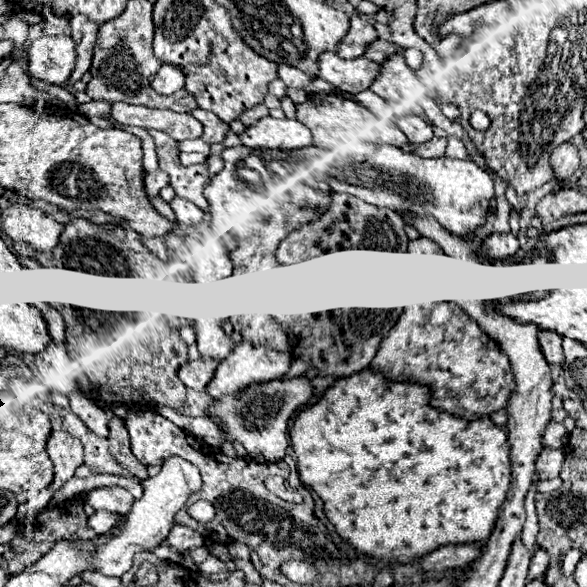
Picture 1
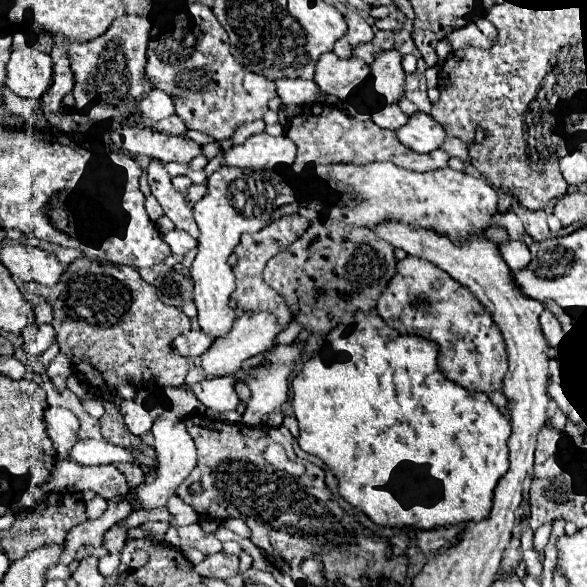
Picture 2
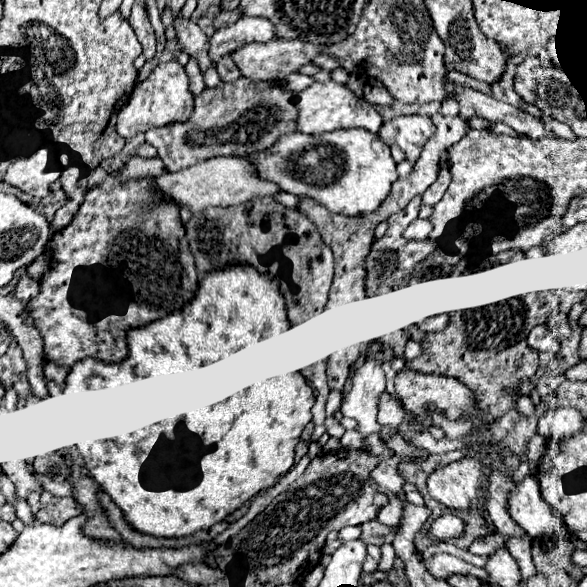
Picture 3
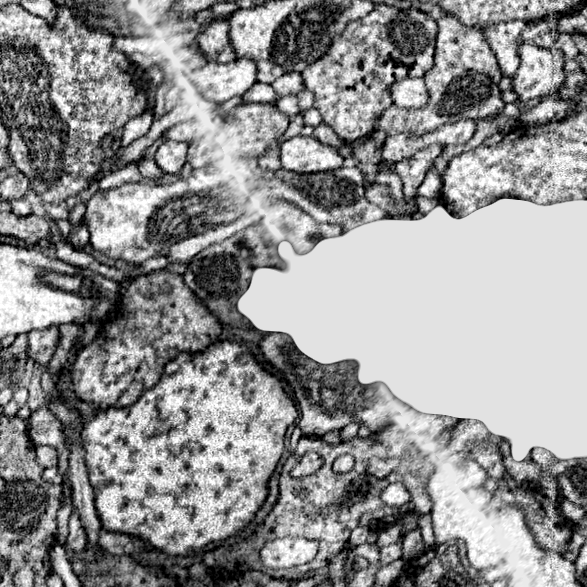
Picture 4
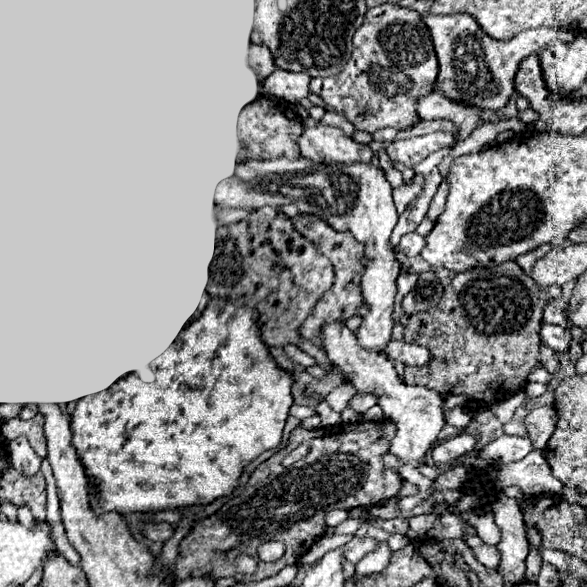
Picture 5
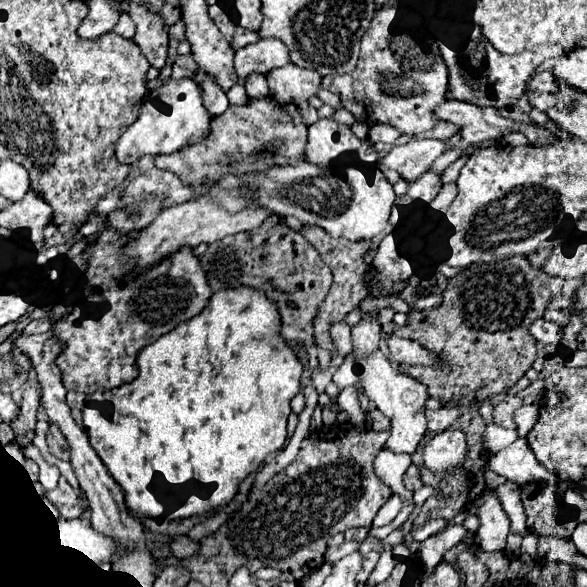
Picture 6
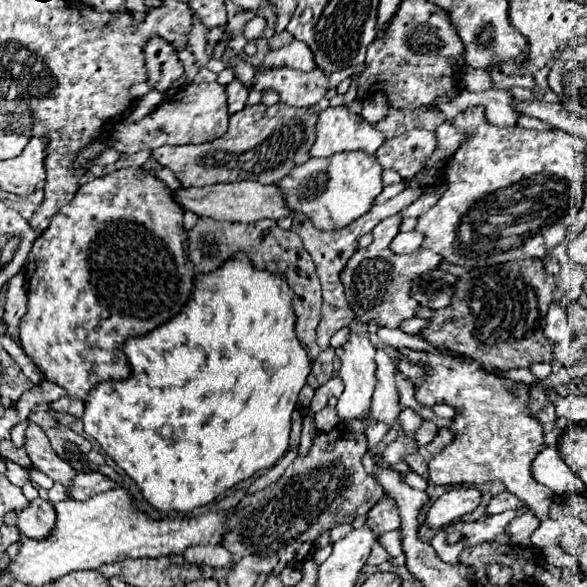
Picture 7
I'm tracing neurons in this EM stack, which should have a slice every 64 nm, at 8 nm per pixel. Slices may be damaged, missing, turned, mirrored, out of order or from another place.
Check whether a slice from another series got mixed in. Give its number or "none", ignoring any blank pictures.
none

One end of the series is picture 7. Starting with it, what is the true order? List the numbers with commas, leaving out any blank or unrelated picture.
7, 3, 6, 5, 2, 1, 4

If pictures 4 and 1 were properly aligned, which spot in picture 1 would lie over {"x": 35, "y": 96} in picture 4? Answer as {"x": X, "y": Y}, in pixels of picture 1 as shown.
{"x": 558, "y": 67}

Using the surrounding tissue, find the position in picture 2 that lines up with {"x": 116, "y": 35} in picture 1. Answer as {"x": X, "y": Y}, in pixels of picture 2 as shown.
{"x": 104, "y": 53}

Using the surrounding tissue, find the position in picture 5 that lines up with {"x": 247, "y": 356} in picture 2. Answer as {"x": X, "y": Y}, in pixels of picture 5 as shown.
{"x": 337, "y": 362}

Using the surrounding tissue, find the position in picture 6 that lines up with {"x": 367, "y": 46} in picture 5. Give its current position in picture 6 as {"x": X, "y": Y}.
{"x": 374, "y": 47}

